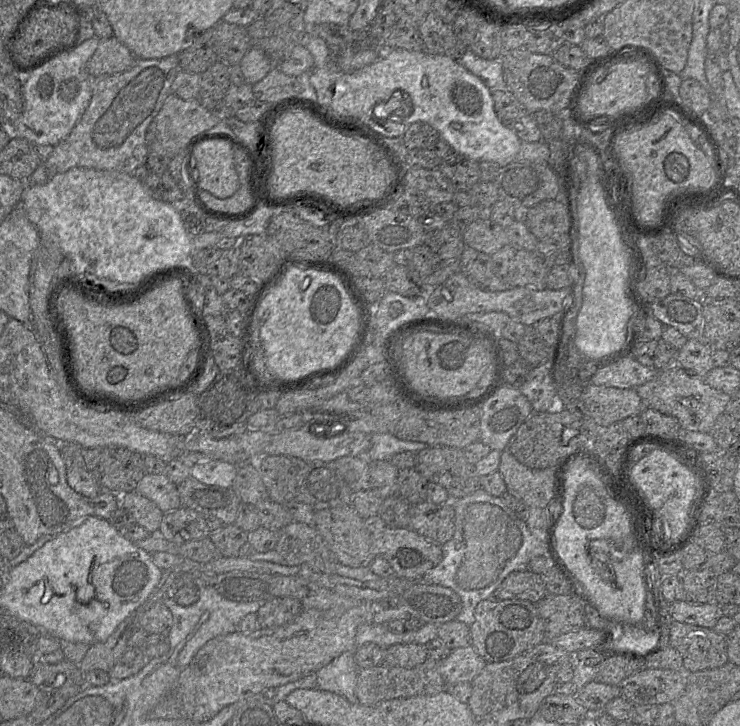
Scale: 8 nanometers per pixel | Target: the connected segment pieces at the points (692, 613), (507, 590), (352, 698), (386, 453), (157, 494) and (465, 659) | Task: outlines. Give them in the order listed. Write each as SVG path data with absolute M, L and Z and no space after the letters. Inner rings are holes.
M680 600L670 603L668 612L673 621L713 629L720 618L717 604L716 602L692 604Z
M530 569L510 573L494 592L495 599L520 599L538 603L548 594L546 580Z
M354 651L344 652L316 672L316 688L340 695L351 703L358 703L355 689L359 670Z
M374 433L370 438L371 447L365 457L368 461L390 460L401 452L418 453L428 446L422 442L398 439L390 433Z
M145 474L135 491L153 501L164 513L181 507L178 485L166 474Z
M468 645L452 649L447 657L438 661L438 672L448 687L459 682L472 682L486 664L473 646Z

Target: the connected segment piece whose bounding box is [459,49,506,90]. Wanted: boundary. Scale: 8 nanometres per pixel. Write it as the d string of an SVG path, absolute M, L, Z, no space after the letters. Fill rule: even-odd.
M468 49L459 59L459 63L479 77L491 90L506 89L503 79L502 56L485 59Z

